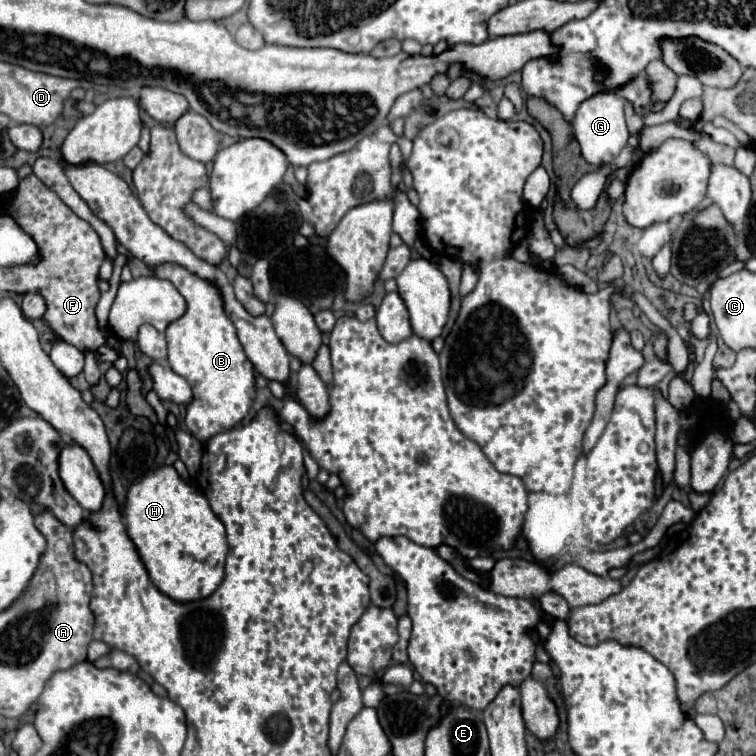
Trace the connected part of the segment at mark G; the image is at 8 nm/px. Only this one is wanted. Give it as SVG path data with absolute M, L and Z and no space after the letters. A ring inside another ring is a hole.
M612 92L596 94L584 100L576 112L572 126L574 126L574 136L582 148L582 156L594 166L612 162L612 158L626 146L628 136L630 136L624 122L624 100Z

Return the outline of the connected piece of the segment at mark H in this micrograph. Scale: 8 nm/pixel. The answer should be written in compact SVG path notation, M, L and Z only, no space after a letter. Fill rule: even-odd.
M162 466L148 474L144 480L129 486L123 512L126 532L134 542L140 560L144 562L150 582L174 602L196 602L208 598L224 580L224 562L228 554L228 542L224 524L212 512L208 500L190 484L186 484L172 466Z

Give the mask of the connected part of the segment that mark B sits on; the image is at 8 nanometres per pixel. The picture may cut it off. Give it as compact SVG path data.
M162 264L154 268L154 274L170 280L188 304L186 314L174 320L166 330L168 364L176 374L186 378L194 394L192 402L186 406L184 422L188 430L192 436L200 438L200 442L208 442L208 438L234 428L248 414L256 396L254 366L246 358L236 328L222 308L216 286L176 264Z

